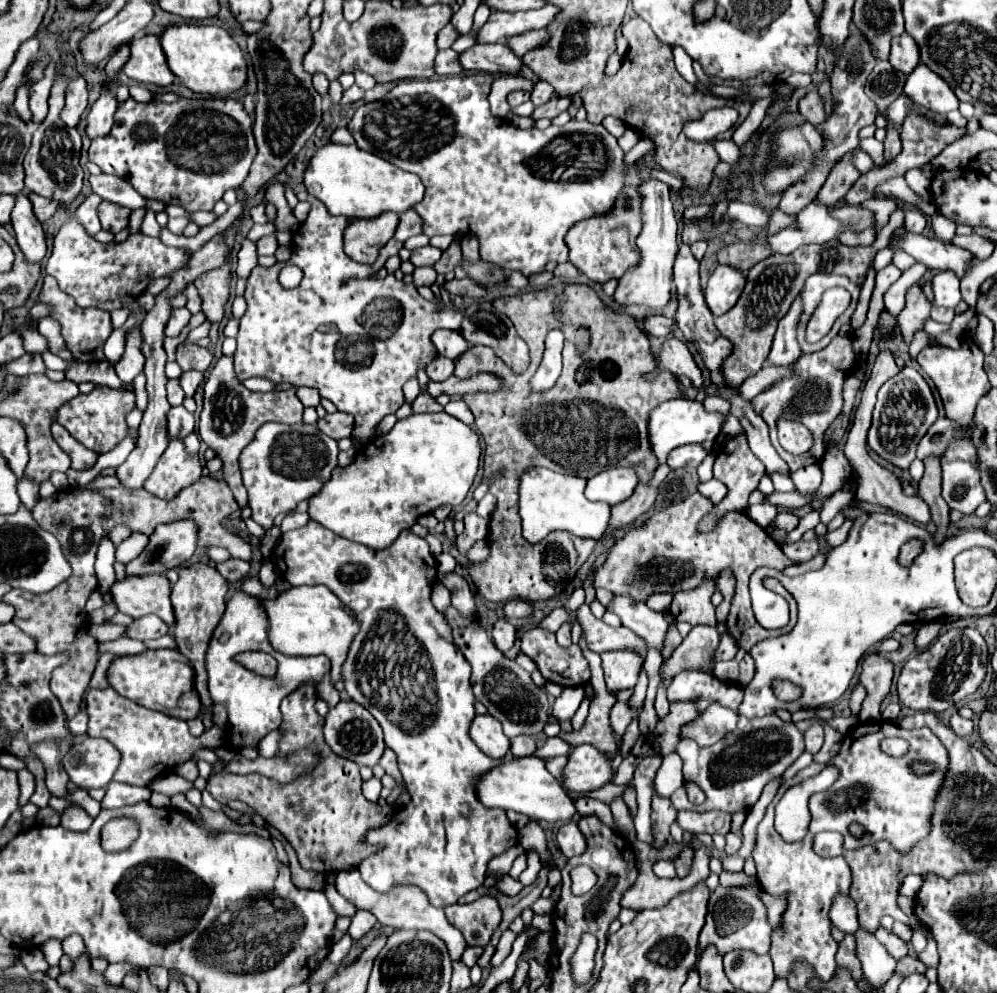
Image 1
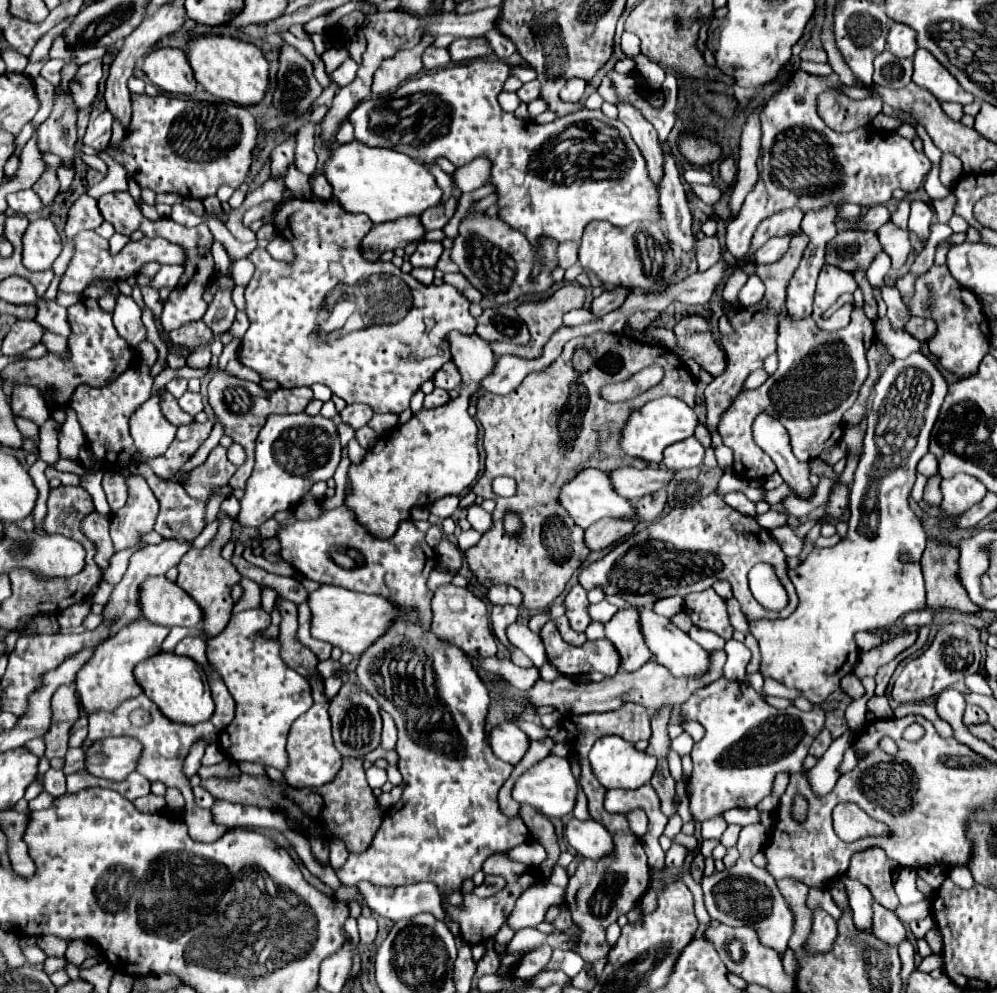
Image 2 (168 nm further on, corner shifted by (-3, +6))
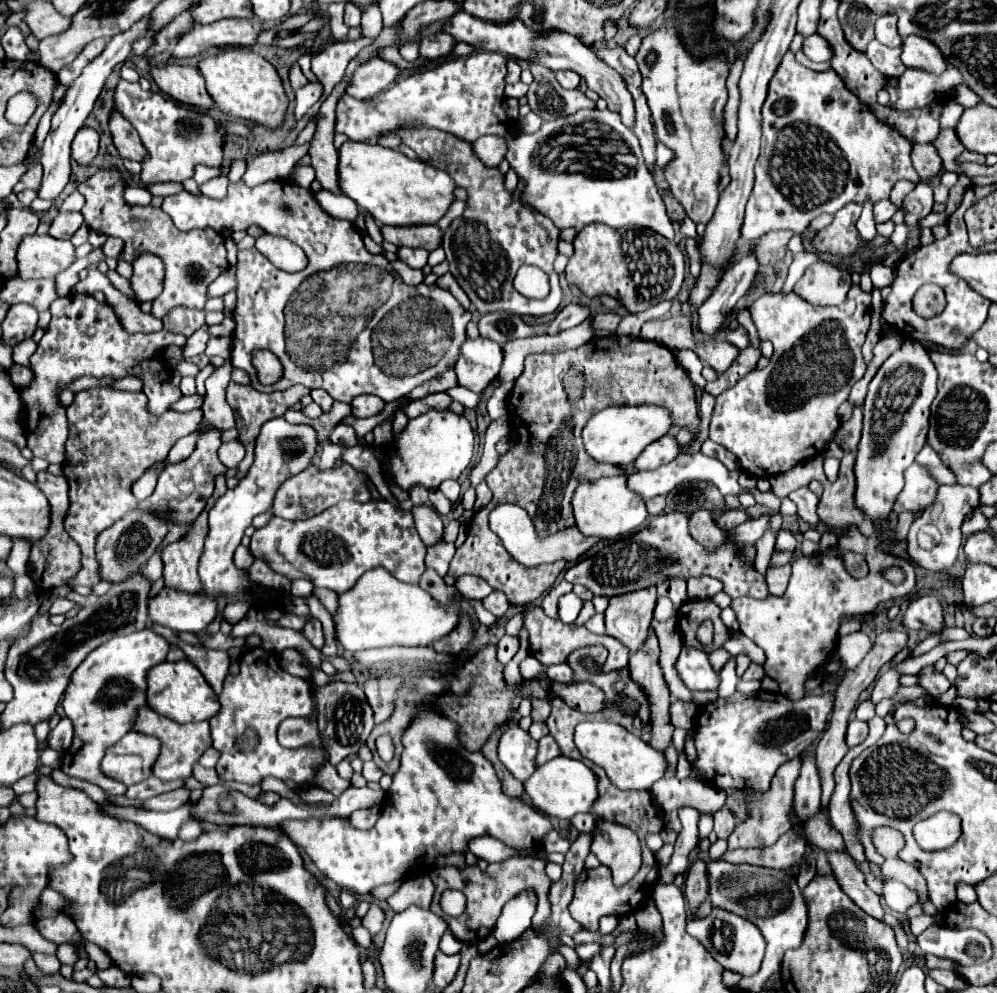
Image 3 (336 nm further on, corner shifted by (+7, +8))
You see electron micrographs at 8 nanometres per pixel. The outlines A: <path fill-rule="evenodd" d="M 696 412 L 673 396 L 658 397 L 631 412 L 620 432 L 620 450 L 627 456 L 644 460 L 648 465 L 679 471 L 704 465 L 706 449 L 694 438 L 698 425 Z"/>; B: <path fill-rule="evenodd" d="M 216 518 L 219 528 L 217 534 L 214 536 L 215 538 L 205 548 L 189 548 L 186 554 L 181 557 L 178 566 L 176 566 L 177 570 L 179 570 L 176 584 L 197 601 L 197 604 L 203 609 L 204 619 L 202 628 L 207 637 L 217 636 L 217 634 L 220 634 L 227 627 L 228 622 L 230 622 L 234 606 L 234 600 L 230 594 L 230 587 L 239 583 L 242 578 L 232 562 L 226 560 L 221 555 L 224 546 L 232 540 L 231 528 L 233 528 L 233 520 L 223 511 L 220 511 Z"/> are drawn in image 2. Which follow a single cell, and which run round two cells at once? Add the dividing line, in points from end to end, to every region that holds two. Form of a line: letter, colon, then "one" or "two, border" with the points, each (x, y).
A: two, border (692, 436), (690, 435), (671, 443), (662, 452), (661, 465)
B: one

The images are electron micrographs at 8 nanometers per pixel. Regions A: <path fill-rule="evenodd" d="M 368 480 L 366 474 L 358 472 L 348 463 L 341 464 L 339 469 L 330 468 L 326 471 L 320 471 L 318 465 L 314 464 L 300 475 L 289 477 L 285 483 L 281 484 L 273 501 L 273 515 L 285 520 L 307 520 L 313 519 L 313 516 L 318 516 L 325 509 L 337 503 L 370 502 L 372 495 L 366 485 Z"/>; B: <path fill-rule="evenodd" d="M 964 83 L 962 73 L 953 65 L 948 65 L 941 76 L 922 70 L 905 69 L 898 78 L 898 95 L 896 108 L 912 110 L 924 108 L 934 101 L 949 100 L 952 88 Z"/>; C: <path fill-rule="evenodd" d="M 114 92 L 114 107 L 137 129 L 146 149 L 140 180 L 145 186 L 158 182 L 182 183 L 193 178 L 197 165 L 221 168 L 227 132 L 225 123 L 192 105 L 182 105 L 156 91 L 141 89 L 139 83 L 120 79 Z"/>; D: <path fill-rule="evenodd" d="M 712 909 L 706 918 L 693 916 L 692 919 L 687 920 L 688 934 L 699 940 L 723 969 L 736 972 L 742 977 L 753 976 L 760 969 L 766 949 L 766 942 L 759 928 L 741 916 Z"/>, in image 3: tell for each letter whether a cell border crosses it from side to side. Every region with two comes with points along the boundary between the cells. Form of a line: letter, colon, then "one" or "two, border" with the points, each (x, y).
A: one
B: one
C: one
D: one

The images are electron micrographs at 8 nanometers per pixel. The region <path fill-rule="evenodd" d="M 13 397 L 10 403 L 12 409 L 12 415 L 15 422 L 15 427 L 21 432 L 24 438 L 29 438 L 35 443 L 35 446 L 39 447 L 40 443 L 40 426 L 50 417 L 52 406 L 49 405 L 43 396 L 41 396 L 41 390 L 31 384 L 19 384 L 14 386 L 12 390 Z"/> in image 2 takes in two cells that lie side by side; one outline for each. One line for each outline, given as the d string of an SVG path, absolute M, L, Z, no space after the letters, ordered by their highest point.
M19 384L14 386L12 391L13 397L10 403L12 413L29 418L39 427L50 417L52 406L43 400L41 390L37 386Z
M12 413L15 427L21 432L24 438L29 438L35 443L35 446L39 447L40 443L40 427L34 424L29 418L24 418Z

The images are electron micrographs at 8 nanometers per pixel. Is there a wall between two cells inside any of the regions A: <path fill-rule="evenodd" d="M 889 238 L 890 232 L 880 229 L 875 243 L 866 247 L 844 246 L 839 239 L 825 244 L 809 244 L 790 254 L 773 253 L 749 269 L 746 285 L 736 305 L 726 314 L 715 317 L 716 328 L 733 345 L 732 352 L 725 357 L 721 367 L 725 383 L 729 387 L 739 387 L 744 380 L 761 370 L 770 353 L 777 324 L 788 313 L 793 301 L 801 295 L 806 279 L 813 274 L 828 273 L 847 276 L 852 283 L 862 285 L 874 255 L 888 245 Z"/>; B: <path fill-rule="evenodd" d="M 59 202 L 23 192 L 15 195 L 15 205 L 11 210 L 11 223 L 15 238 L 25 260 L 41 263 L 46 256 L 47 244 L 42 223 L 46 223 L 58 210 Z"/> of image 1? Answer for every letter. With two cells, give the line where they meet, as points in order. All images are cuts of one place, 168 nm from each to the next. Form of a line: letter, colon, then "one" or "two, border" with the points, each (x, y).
A: one
B: two, border (28, 194), (27, 197), (32, 204), (33, 213), (41, 223)

